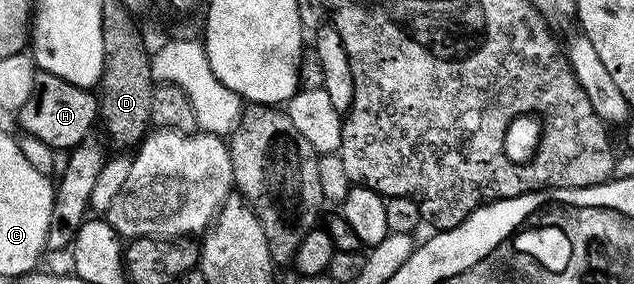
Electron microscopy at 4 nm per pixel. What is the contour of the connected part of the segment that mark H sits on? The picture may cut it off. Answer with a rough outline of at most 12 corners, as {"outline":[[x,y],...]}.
{"outline":[[37,70],[21,129],[60,153],[98,123],[98,99]]}

